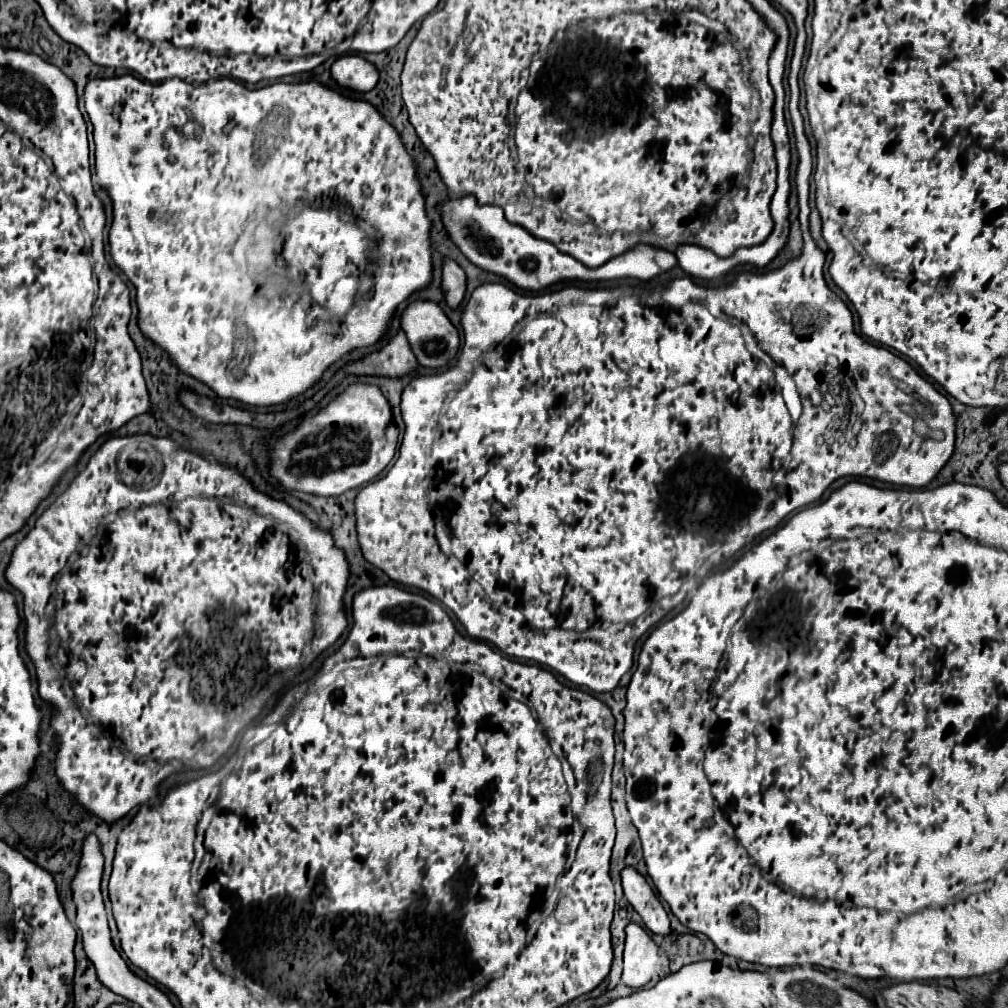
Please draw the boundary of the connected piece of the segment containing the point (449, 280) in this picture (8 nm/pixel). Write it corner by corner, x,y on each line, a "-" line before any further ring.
447,259
443,267
443,293
445,293
447,305
451,309
457,309
465,299
465,291
467,291
465,271
455,261

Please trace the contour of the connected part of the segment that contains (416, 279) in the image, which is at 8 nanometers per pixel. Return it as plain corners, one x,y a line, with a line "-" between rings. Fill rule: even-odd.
123,75
111,79
91,79
85,87
85,111
89,113
89,119
93,123
97,181
99,187
107,191
113,203
113,223
109,229
111,259
137,289
139,329
147,339
167,351
169,359
179,367
179,371
199,379
221,399
235,399
251,407
271,407
299,397
315,383
319,383
323,379
323,373
337,359
352,350
377,345
387,335
397,307
407,301
415,291
431,287
431,219
425,209
425,197
417,175
417,161
407,153
397,129
371,103
341,95
339,91
319,81
279,81
261,89
245,89
245,85
231,79
195,85
179,79
151,83
141,81
133,75
-
271,209
275,209
275,217
279,217
279,209
283,209
287,225
279,225
279,233
275,233
275,229
267,233
267,245
263,245
263,253
257,253
257,261
253,263
253,251
255,245
261,245
261,237
251,237
249,215
265,215
265,211
269,213
-
326,309
331,313
331,317
335,317
334,327
329,321

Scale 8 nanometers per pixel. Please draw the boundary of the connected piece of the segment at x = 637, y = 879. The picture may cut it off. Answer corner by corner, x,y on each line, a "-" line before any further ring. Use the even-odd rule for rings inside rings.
623,869
621,879
625,897
633,905
633,909
641,915
643,925
653,933
667,935
671,931
669,917
659,897
655,895
653,885
641,873
635,873
635,869

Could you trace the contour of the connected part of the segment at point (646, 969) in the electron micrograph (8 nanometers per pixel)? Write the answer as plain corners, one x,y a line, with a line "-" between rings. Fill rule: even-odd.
629,923
625,927
625,969
623,969
623,983
633,989
647,985
655,973
655,965
659,959
659,947
653,941
651,933
637,925

